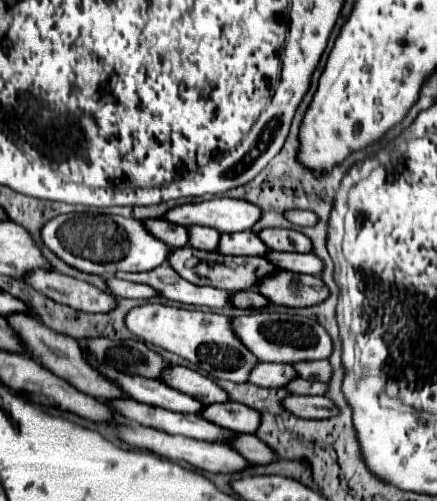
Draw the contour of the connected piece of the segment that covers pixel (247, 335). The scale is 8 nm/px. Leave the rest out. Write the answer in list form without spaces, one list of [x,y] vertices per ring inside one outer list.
[[[255,312],[249,316],[231,318],[231,328],[241,344],[259,362],[301,362],[301,360],[325,360],[331,354],[329,334],[311,318],[277,314],[277,312]]]

